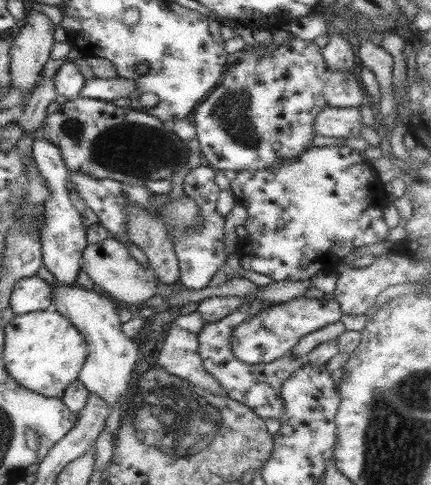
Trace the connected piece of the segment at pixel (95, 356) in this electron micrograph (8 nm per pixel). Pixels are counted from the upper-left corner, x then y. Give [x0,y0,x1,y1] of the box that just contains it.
[50,281,138,410]

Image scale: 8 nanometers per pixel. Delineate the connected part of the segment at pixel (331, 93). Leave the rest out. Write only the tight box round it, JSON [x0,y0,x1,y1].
[321,70,366,108]

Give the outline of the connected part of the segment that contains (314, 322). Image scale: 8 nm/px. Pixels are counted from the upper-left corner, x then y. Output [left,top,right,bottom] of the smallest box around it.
[230,297,341,366]

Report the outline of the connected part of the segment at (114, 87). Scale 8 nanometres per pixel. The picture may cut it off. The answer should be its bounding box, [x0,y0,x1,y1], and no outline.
[79,76,137,101]

